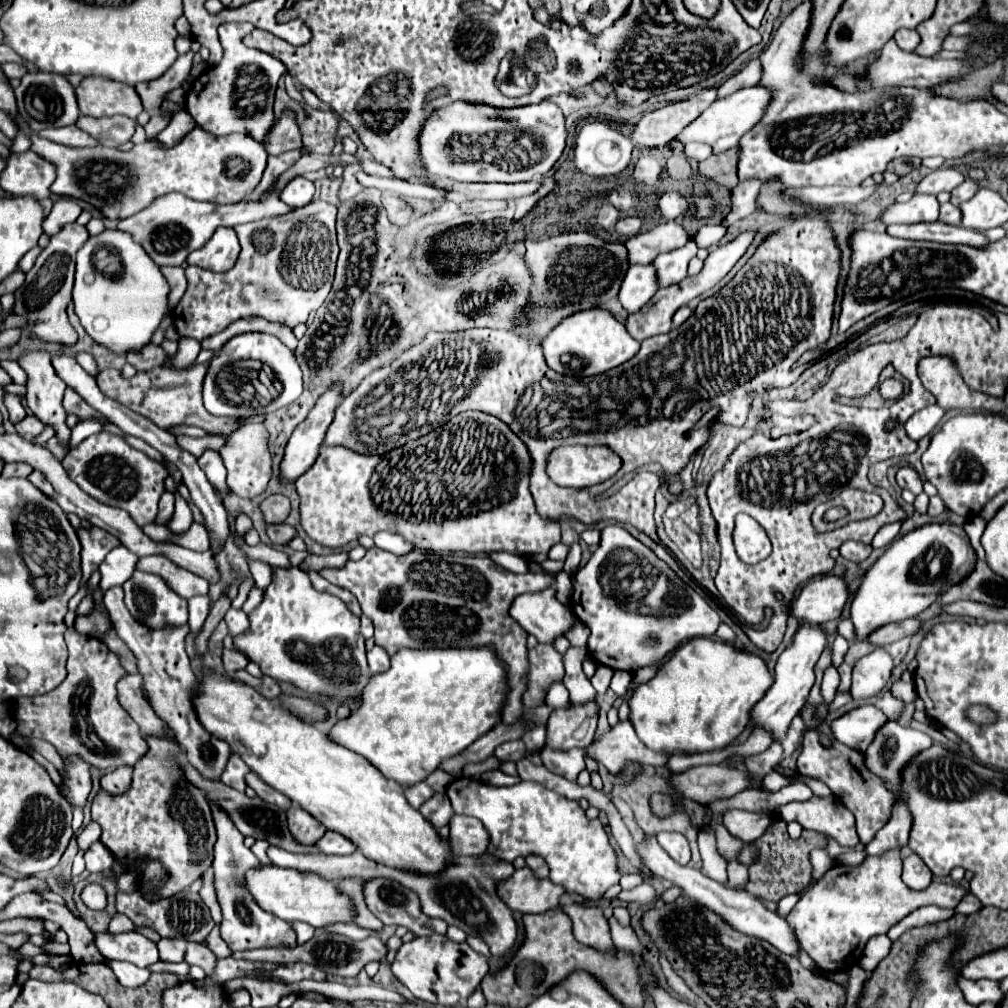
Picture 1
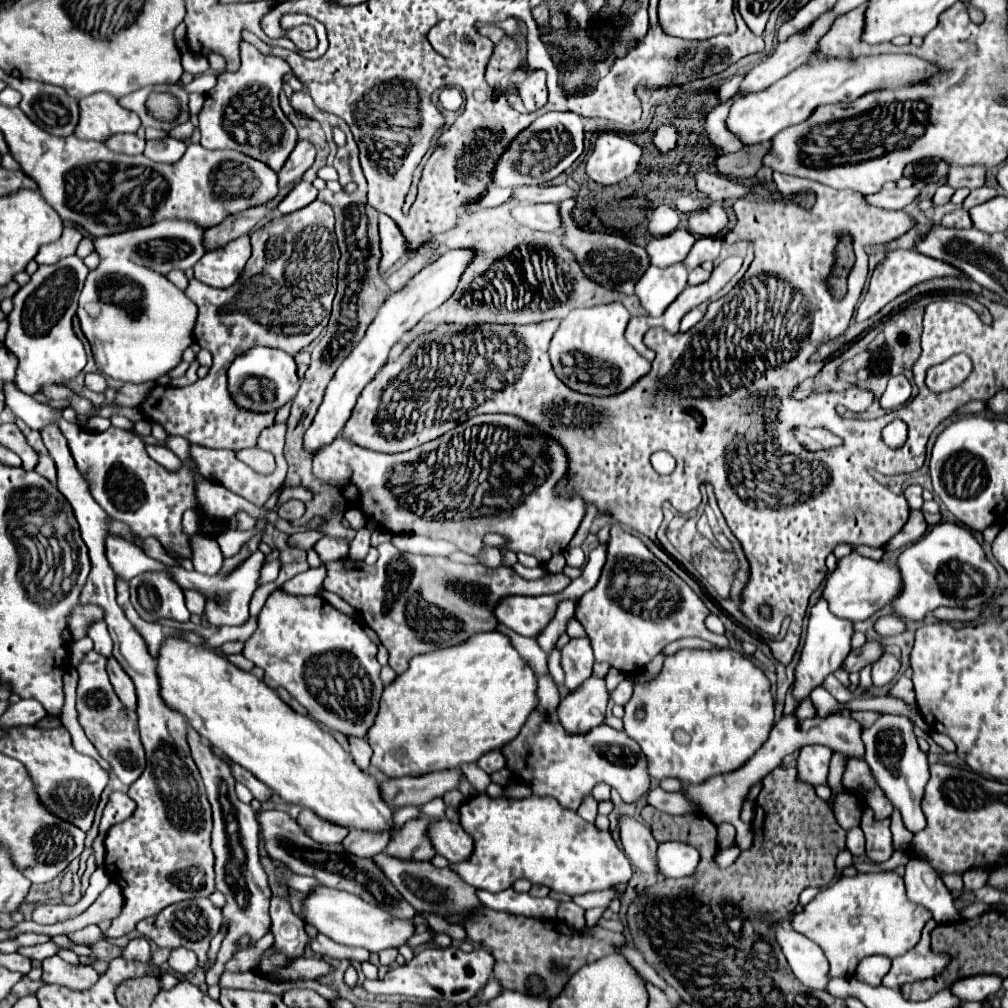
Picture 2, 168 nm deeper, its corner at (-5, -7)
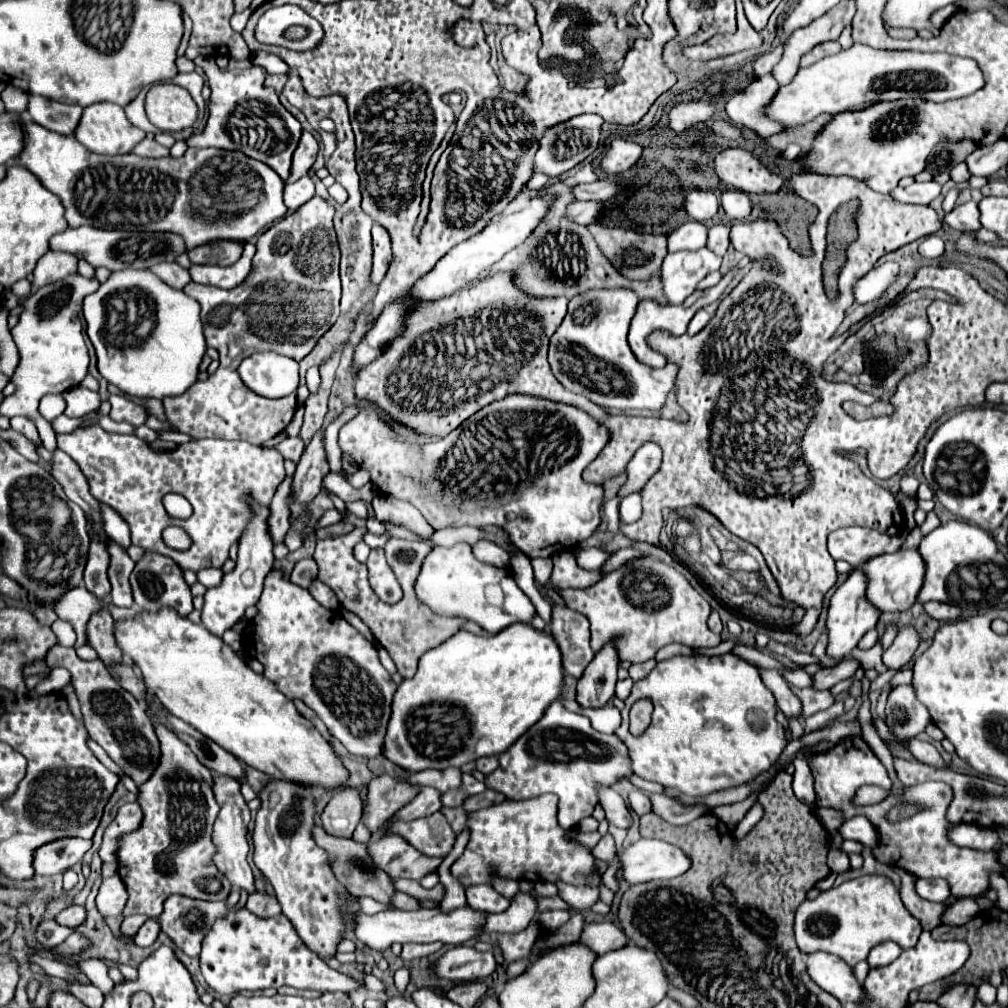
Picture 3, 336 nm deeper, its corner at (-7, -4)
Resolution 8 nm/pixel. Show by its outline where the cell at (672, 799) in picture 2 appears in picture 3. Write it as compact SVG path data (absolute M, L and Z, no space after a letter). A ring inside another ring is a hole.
M634 790L634 792L630 792L630 808L632 808L638 816L642 816L642 814L646 814L646 812L652 810L652 802L650 802L650 798L648 798L644 792Z

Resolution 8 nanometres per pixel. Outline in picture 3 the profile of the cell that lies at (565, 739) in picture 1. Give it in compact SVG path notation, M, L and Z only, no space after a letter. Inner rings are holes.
M606 644L588 664L576 686L576 702L582 708L602 708L614 696L618 656L612 644Z

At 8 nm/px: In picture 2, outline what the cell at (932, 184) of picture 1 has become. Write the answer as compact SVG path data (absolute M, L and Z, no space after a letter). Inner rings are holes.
M950 167L946 183L954 189L982 187L986 181L986 167Z

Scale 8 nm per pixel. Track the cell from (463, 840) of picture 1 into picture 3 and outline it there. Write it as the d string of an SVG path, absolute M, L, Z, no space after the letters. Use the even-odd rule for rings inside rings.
M434 812L414 822L394 822L390 832L406 838L422 854L438 858L448 856L456 842L454 830L442 812Z

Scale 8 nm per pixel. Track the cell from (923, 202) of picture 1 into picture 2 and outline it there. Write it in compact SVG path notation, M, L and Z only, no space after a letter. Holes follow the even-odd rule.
M940 185L938 191L936 191L936 195L934 195L934 205L936 205L936 207L944 205L946 201L950 201L952 195L954 195L954 189L952 189L950 185Z

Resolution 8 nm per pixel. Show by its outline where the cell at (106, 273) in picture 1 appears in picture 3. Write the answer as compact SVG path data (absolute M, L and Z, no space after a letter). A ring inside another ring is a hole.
M124 268L112 272L94 294L88 294L84 298L84 318L86 318L86 334L90 336L90 342L96 348L100 374L110 384L118 386L130 396L136 398L150 396L162 400L166 396L178 396L186 392L196 382L198 364L206 354L206 342L200 322L200 304L194 298L186 296L182 290L168 286L150 270Z

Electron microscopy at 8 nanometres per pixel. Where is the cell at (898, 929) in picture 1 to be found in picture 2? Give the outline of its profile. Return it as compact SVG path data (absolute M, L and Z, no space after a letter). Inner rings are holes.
M930 919L926 923L926 927L922 929L922 939L918 941L918 945L914 949L910 949L906 955L896 957L892 961L892 969L882 979L884 987L900 987L904 983L932 979L934 975L942 973L950 965L952 955L936 953L930 947L930 931L936 925L938 923L934 919Z

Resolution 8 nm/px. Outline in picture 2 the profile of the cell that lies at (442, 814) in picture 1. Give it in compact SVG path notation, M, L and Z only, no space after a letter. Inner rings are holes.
M418 817L414 821L408 821L388 843L386 853L390 857L410 859L410 861L430 861L432 859L432 845L426 837L428 823L434 821L430 817Z

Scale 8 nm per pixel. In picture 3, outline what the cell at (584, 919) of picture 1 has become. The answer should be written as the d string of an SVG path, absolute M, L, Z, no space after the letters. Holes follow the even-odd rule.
M556 896L556 898L538 898L538 910L540 912L544 912L544 910L570 910L570 912L574 912L574 908L570 908L560 896Z

